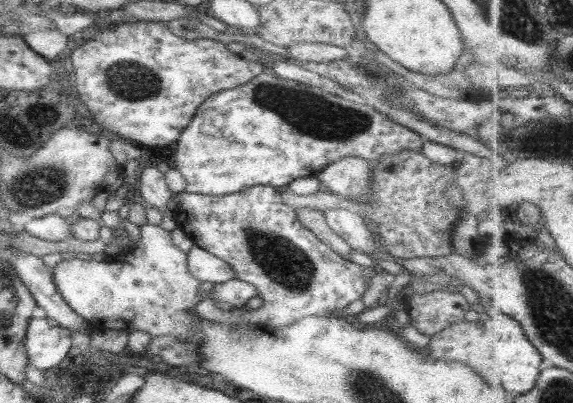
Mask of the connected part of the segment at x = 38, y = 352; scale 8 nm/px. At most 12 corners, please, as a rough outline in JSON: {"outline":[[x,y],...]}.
{"outline":[[30,317],[23,338],[28,366],[60,364],[71,333]]}

